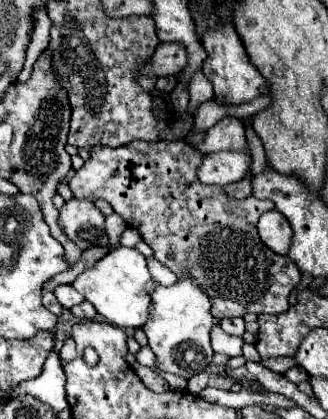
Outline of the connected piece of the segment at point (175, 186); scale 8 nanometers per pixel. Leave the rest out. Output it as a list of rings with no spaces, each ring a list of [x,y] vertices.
[[[132,141],[124,147],[92,147],[92,157],[70,179],[70,189],[78,199],[106,199],[122,219],[140,231],[142,239],[154,249],[154,257],[174,271],[178,277],[186,273],[196,279],[200,289],[212,303],[212,315],[220,321],[224,317],[242,317],[244,313],[284,313],[288,311],[288,297],[300,283],[300,271],[290,257],[280,257],[270,251],[258,237],[256,223],[262,211],[274,209],[270,201],[256,197],[230,199],[222,187],[204,185],[196,179],[198,155],[184,141]]]

